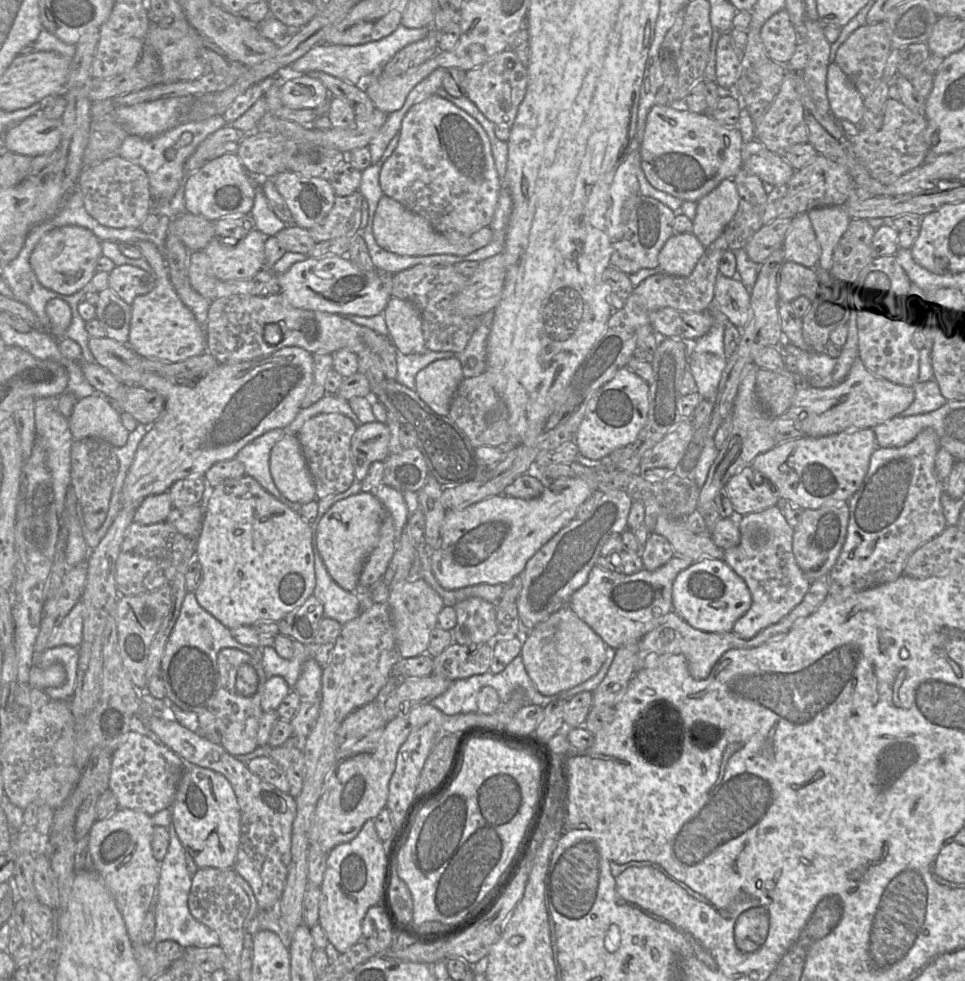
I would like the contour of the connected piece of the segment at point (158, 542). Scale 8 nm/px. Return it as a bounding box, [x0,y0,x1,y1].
[115,521,188,596]

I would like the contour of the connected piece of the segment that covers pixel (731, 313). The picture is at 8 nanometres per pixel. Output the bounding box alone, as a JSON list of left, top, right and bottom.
[712,274,751,329]

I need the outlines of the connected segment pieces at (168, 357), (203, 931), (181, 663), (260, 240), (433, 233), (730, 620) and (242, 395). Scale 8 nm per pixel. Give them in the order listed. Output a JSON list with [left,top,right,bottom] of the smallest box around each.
[[128,241,207,362],[152,822,220,948],[160,592,262,713],[203,229,266,280],[373,195,493,256],[672,558,752,632],[122,346,313,508]]

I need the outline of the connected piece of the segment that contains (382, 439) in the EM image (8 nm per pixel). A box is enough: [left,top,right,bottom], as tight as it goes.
[351,421,390,481]

